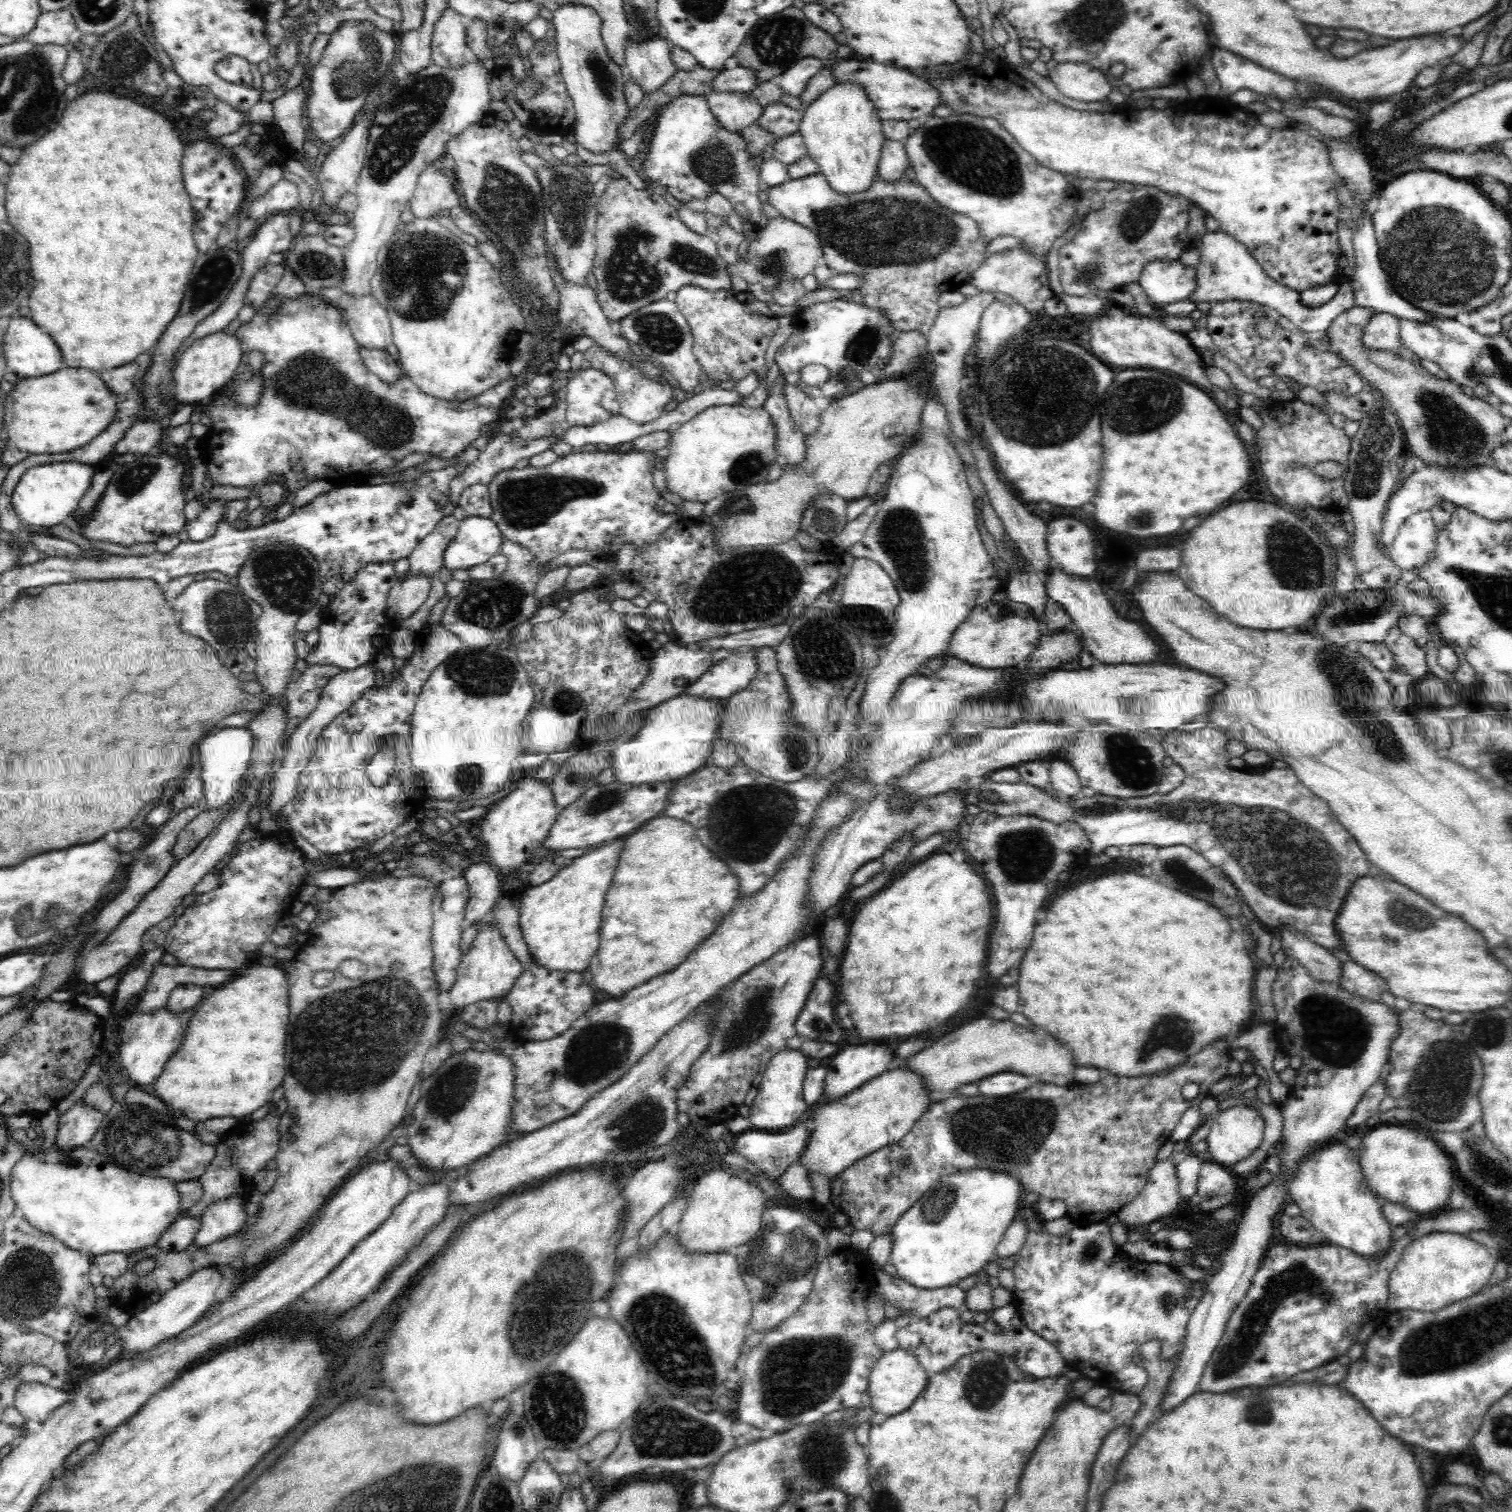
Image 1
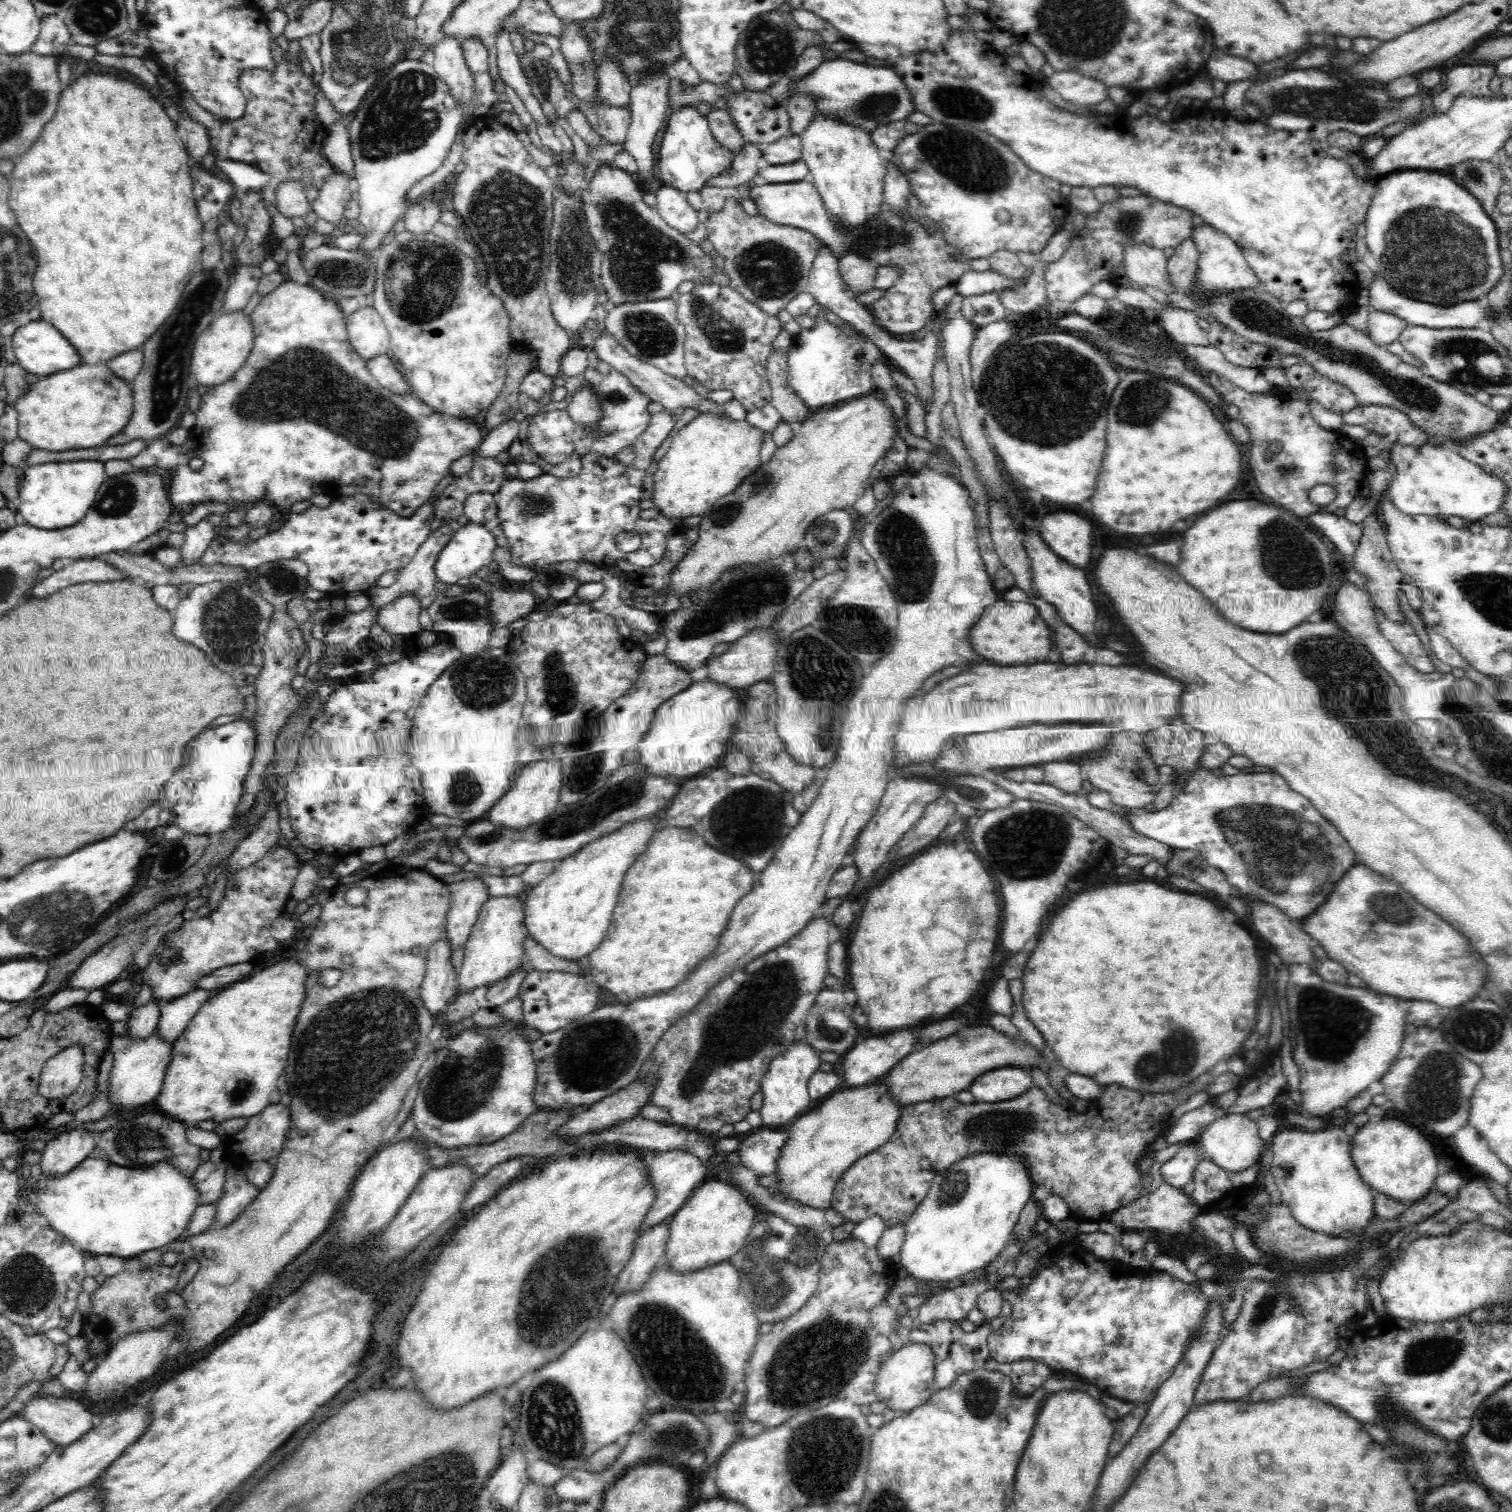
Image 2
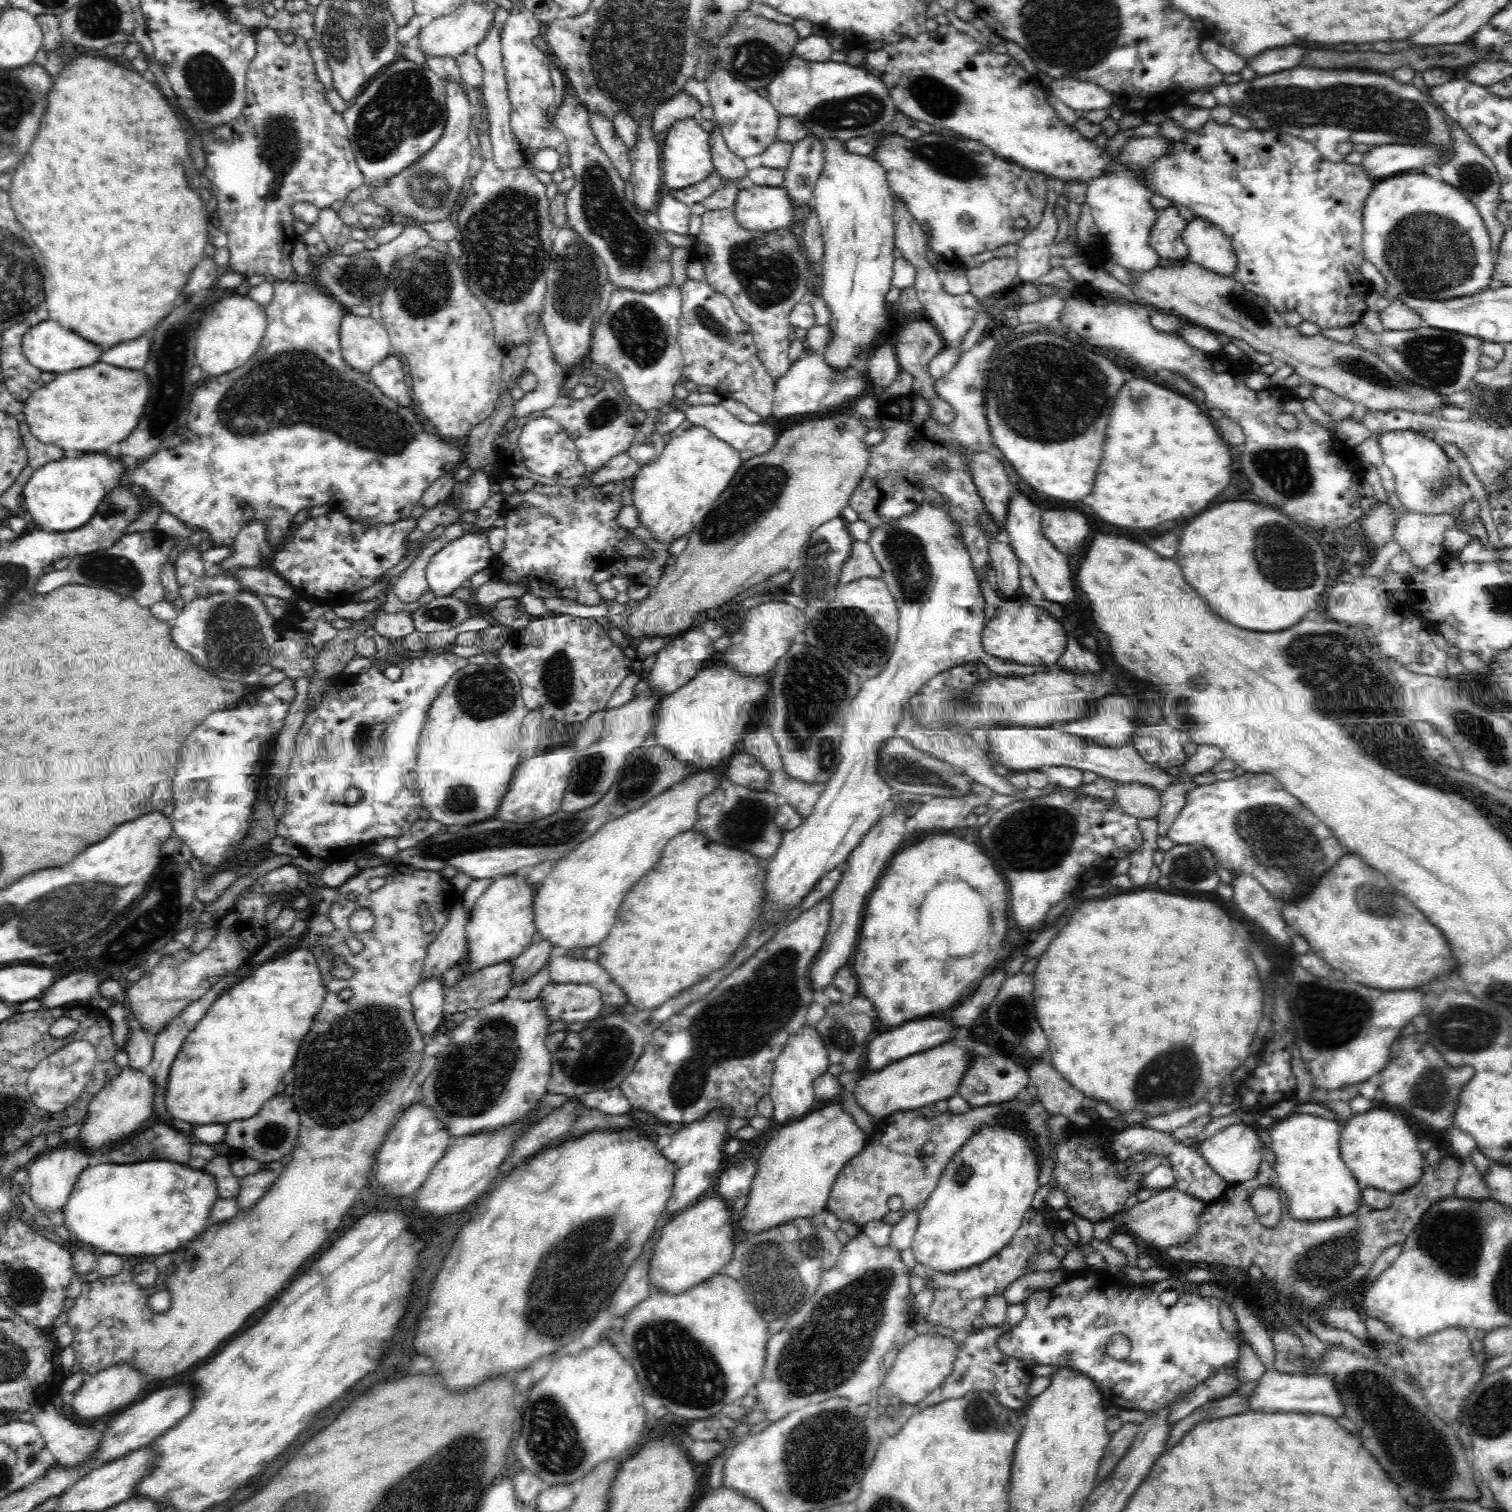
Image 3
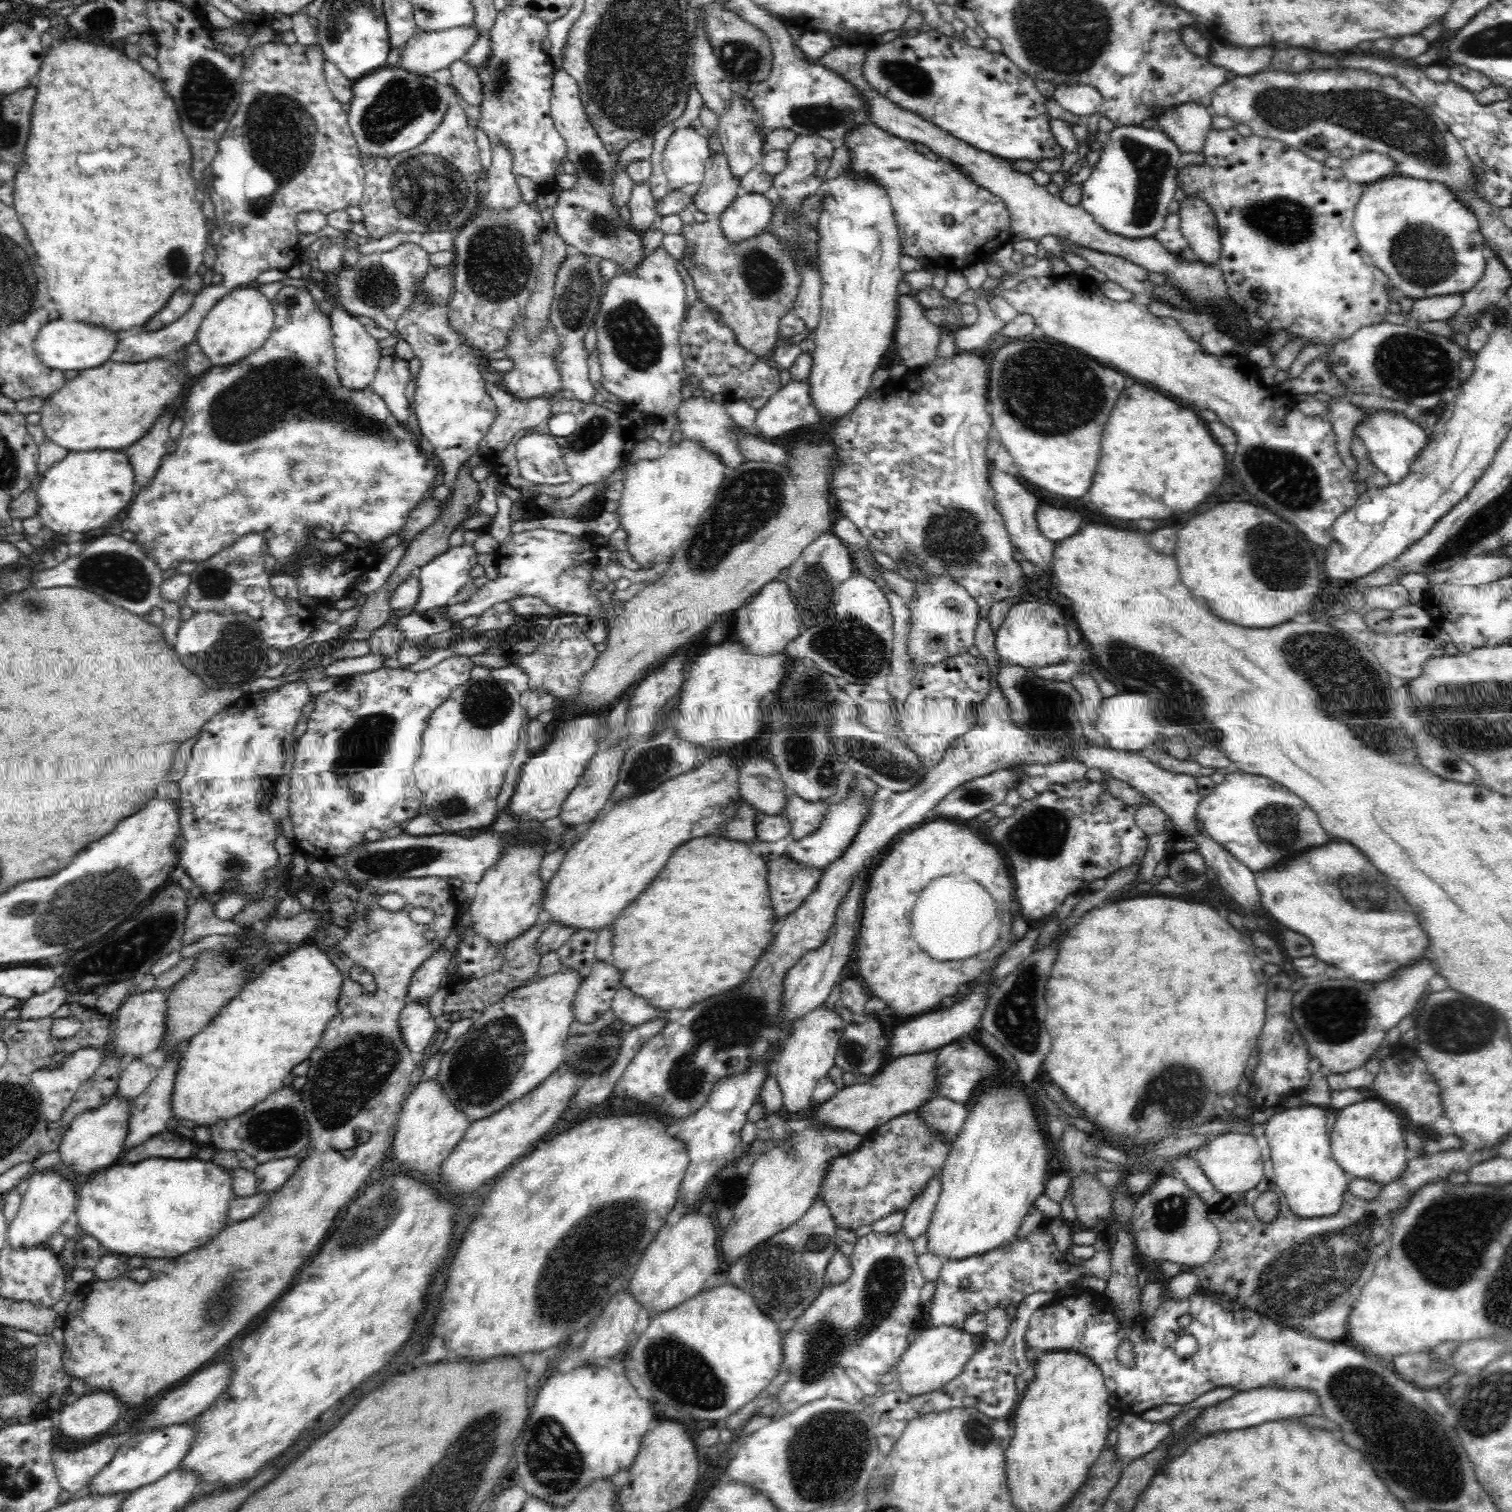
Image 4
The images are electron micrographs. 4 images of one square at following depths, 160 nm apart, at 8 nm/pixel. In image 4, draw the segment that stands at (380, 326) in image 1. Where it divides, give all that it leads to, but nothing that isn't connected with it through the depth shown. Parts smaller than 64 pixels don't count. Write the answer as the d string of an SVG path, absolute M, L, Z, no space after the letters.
M334 308L331 316L331 331L335 350L335 369L342 386L348 390L364 390L371 387L376 375L379 360L384 352L378 351L378 340L374 339L356 317L352 317L343 308Z

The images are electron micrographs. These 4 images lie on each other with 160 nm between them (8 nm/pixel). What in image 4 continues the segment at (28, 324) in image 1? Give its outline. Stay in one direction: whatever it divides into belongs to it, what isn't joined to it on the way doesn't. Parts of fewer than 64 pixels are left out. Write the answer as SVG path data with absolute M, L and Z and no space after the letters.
M64 319L51 320L40 328L40 332L34 338L36 357L48 366L49 369L79 370L102 366L110 359L121 335L102 328L98 325L90 325L80 321L65 321Z

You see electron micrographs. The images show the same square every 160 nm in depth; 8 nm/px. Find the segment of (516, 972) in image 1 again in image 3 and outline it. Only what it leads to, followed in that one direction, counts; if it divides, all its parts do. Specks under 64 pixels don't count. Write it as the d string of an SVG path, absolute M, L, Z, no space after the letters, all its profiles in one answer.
M525 872L494 878L494 881L478 897L469 912L469 921L465 924L467 936L467 955L464 961L466 974L484 967L514 960L535 941L534 925L535 886L526 881Z

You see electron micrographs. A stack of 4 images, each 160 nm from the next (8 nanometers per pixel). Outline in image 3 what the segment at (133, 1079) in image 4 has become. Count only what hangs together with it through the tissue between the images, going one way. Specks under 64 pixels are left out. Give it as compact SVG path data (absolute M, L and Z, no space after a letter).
M128 1016L129 1033L122 1051L128 1054L127 1066L136 1072L145 1072L145 1068L152 1062L153 1036L144 1032L135 1018Z

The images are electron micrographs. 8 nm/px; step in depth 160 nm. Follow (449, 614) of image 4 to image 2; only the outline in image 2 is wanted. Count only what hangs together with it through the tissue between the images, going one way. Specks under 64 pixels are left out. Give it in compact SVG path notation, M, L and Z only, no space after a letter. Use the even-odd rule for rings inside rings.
M663 409L650 417L647 429L640 438L634 442L635 457L630 466L624 466L615 458L606 458L602 454L589 452L583 455L580 460L582 469L579 475L561 479L542 473L532 479L506 478L502 486L493 494L497 506L497 518L509 544L511 562L519 566L529 566L536 572L561 573L562 565L568 562L573 566L580 562L588 562L601 569L614 567L620 559L626 559L636 566L648 568L659 564L664 558L666 550L666 539L670 532L676 528L681 529L683 520L666 519L665 516L658 516L652 520L642 520L640 514L640 501L646 497L644 488L648 486L649 466L653 454L661 442L670 434L674 428L676 418L672 412ZM620 532L636 532L640 535L641 546L637 551L623 553L616 547L614 538Z

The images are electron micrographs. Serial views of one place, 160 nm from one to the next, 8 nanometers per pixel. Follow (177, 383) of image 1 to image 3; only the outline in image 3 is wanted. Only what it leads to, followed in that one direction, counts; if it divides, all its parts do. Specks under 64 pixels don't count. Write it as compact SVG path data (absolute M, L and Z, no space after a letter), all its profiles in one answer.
M229 293L220 302L214 303L212 314L199 326L196 337L196 362L204 377L218 377L242 366L258 350L266 332L267 315L248 295Z

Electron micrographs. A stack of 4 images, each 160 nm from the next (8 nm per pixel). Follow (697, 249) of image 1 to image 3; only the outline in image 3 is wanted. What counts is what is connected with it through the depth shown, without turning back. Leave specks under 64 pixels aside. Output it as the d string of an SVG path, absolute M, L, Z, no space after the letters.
M565 78L564 81L563 100L554 110L553 120L568 141L569 167L575 178L574 186L565 196L567 225L605 263L609 281L618 290L654 293L673 280L671 259L674 247L648 226L645 213L624 198L624 181L590 131L587 108L577 98L571 83Z

